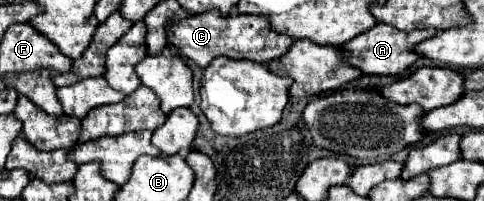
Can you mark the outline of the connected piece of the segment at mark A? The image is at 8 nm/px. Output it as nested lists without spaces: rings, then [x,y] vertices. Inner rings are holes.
[[[377,23],[373,29],[353,37],[353,41],[345,43],[341,49],[345,55],[349,55],[349,63],[357,65],[357,69],[361,69],[367,75],[403,75],[417,59],[421,59],[419,53],[415,53],[415,47],[433,37],[437,31],[435,29],[421,29],[421,31],[399,31],[387,23]]]

